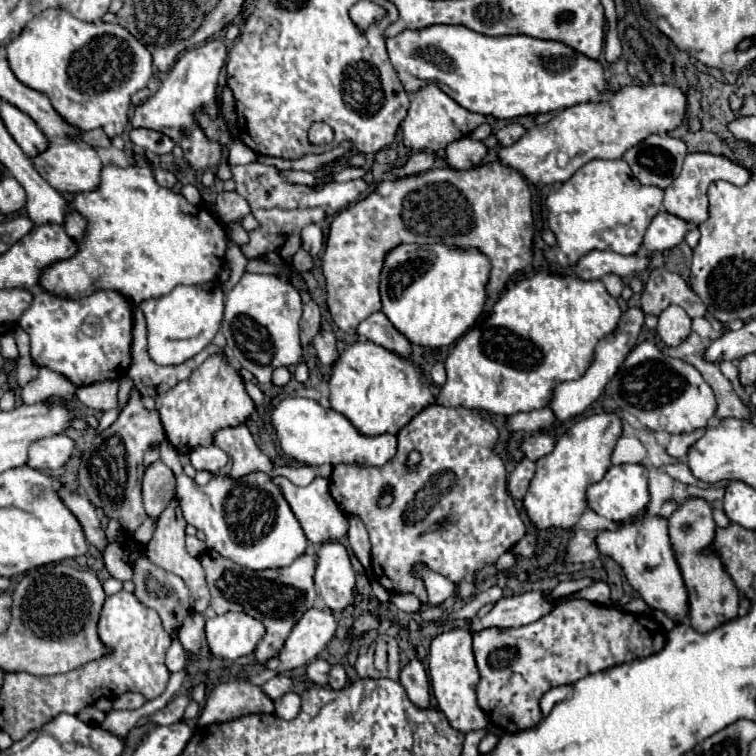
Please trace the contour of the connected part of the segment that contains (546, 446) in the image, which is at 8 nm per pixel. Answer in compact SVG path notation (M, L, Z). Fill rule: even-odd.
M534 434L534 436L526 438L520 446L524 456L530 458L532 462L536 462L538 458L550 454L552 448L554 448L554 438L550 434Z

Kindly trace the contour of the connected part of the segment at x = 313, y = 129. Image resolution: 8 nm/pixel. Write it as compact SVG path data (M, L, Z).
M314 122L314 124L310 126L310 130L308 130L308 140L310 140L312 144L330 144L332 138L334 138L334 132L332 132L330 126L324 124L324 122Z

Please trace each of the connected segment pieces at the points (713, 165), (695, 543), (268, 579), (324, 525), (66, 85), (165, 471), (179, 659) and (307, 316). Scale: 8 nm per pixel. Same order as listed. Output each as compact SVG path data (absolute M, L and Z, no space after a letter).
M692 152L692 154L688 154L686 160L684 160L680 176L664 190L664 210L682 218L688 224L698 226L698 224L706 222L706 218L708 218L706 190L716 180L726 180L726 182L732 182L736 186L744 186L750 180L750 170L746 170L744 166L734 164L726 156L718 156L718 154L710 154L710 152Z
M688 498L688 500L684 500L672 512L672 516L668 518L668 534L670 534L672 548L676 552L678 566L680 566L682 576L684 576L684 584L688 588L688 596L690 596L690 622L692 622L694 630L710 632L716 626L720 626L722 622L728 622L728 620L736 618L736 612L738 612L738 588L732 582L730 574L724 570L724 564L722 564L720 556L718 554L704 554L706 546L710 546L714 542L714 536L716 536L716 522L712 518L710 502L706 502L704 498Z
M206 550L200 556L200 562L206 572L206 582L208 582L208 588L212 594L210 606L218 614L224 614L230 610L246 612L248 616L252 616L264 624L266 634L264 634L262 642L258 644L258 648L254 650L254 656L258 662L266 662L268 658L276 656L282 650L284 640L290 634L290 630L302 618L302 614L314 606L314 600L316 600L316 588L314 588L316 560L310 554L302 554L298 560L294 560L286 568L260 570L260 572L242 568L242 566L230 562L228 558L222 558L214 550Z
M276 476L274 484L278 484L284 492L284 498L288 500L292 512L296 514L306 538L314 544L324 544L324 542L332 542L332 540L340 540L346 536L348 532L348 522L346 522L346 514L342 514L342 510L338 510L336 502L330 498L328 492L328 480L326 478L316 478L310 486L300 488L294 486L288 478L284 476Z
M62 8L34 16L20 38L8 44L8 62L16 78L50 98L54 110L76 130L102 128L108 138L122 136L128 124L130 96L152 78L150 52L120 24L90 24Z
M154 462L148 466L142 480L142 496L146 514L156 518L164 512L168 502L176 494L176 476L164 462Z
M172 640L172 646L166 652L166 666L170 672L178 672L184 666L184 650L178 640Z
M314 300L304 304L304 314L300 320L300 330L302 330L302 346L308 346L314 338L314 334L318 334L320 330L320 308Z

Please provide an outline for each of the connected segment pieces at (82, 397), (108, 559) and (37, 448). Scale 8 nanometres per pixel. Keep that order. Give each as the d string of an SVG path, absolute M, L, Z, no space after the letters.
M118 380L114 382L96 382L90 386L82 386L76 390L76 398L88 408L110 410L118 404Z
M118 542L111 543L106 550L104 550L104 564L106 570L110 572L112 578L118 580L130 580L132 568L122 560L121 545Z
M56 434L42 438L30 446L28 466L36 470L58 470L62 468L74 452L74 440L66 434Z

